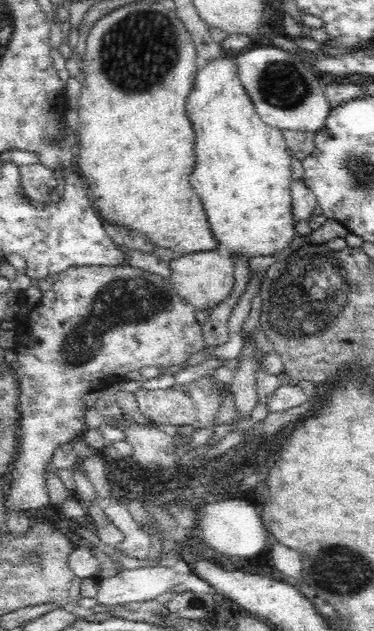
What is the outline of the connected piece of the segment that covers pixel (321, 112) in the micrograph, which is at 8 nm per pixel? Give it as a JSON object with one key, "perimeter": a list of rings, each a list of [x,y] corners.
{"perimeter":[[[266,43],[253,44],[235,53],[236,73],[254,103],[263,123],[285,131],[319,132],[326,127],[326,120],[332,110],[325,95],[325,86],[319,83],[313,67],[301,60],[299,53],[285,51]]]}

